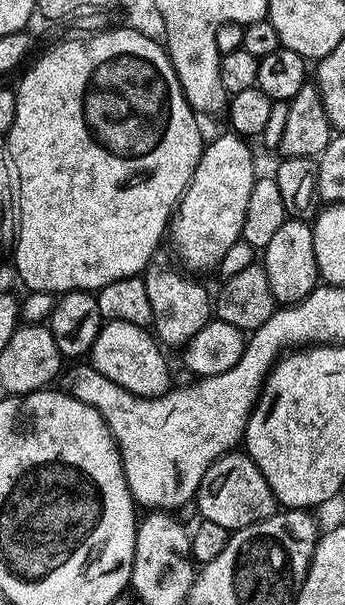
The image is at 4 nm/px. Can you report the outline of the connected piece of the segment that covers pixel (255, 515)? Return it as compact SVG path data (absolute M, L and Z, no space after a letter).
M241 451L224 453L214 461L197 488L196 505L204 520L219 523L219 527L230 531L242 529L251 523L259 523L279 509L279 502L273 496L267 479L263 479L259 467L255 467L253 460Z

